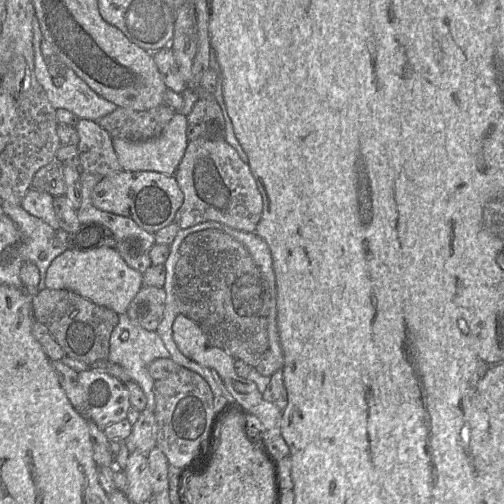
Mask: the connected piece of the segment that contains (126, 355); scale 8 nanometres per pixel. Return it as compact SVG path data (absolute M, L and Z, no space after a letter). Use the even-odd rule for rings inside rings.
M127 312L119 315L119 322L114 327L110 336L108 360L119 364L130 376L131 380L138 383L147 398L146 408L155 410L154 383L155 379L148 371L149 364L157 358L170 358L170 353L156 331L148 331L134 322Z

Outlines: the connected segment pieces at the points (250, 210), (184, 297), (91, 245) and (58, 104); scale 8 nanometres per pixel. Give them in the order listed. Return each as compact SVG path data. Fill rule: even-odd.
M204 137L189 141L185 154L175 173L176 180L184 193L182 206L174 222L181 228L189 228L205 221L217 221L233 229L255 232L263 211L263 200L249 165L244 162L235 148L226 140L212 141Z
M211 228L194 232L182 241L175 265L173 294L179 314L199 325L211 346L223 349L254 368L269 349L271 293L268 282L247 248L229 234Z
M81 223L78 229L68 235L68 248L90 251L100 247L116 247L116 239L106 226L96 223Z
M69 67L66 70L66 81L62 86L55 86L52 80L52 76L49 76L49 79L50 84L53 87L53 95L51 97L53 103L52 106L55 109L64 108L71 111L79 119L98 121L100 118L110 114L118 108L118 106L113 102L110 102L98 95L82 78L80 78Z

